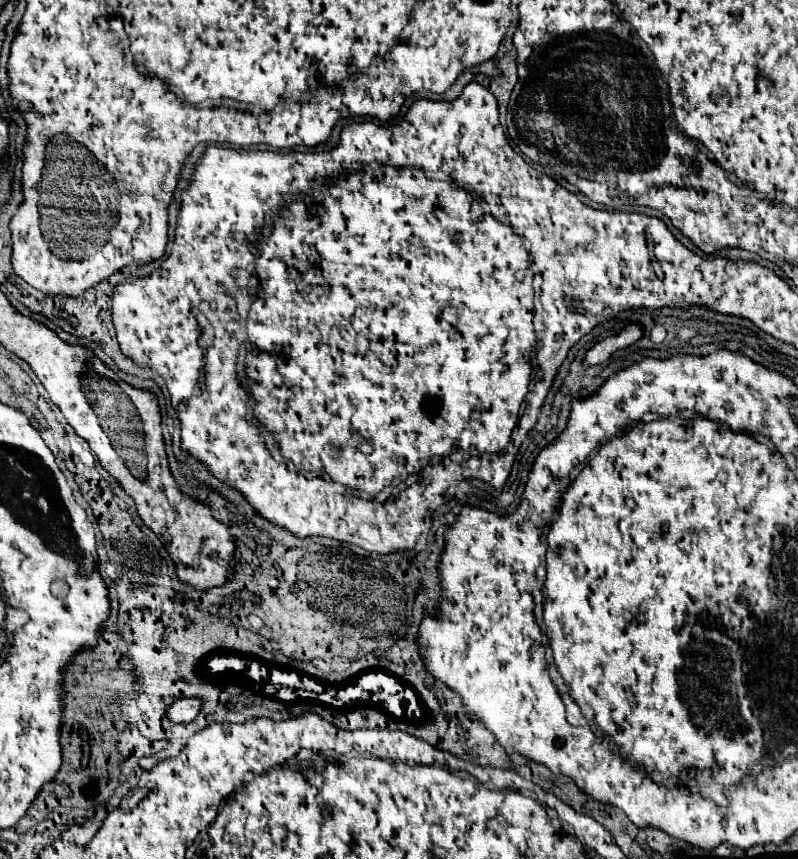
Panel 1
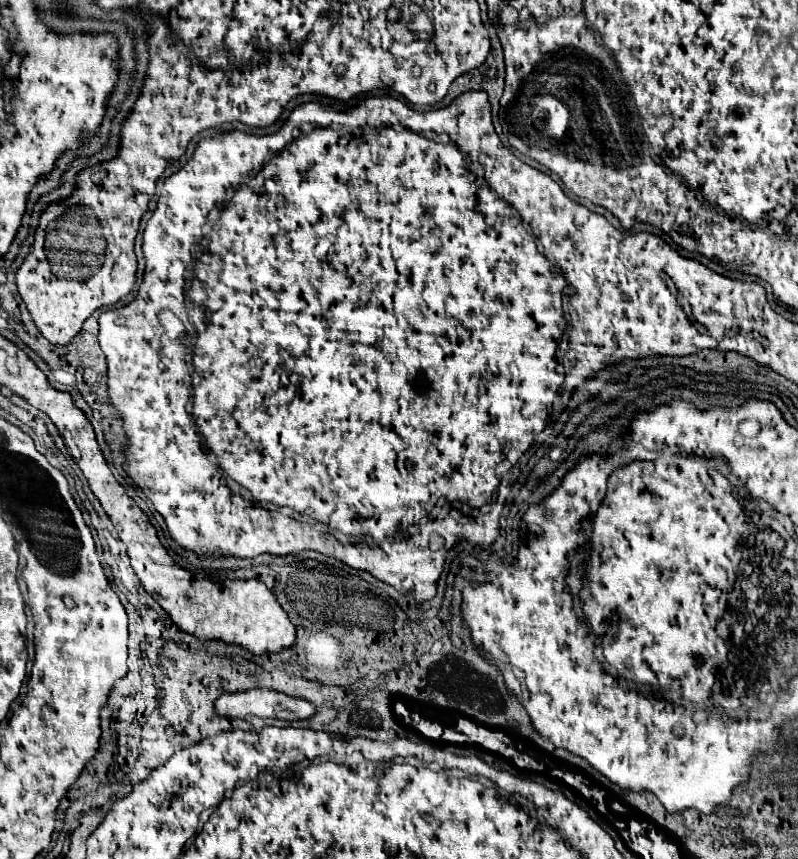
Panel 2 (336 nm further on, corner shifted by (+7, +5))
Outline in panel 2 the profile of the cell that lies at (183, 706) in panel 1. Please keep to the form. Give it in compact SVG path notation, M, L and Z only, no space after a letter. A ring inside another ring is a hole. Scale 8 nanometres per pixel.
M249 689L235 693L221 693L215 699L213 711L223 717L277 717L277 719L309 719L315 707L305 699L293 699L285 693L269 689Z

